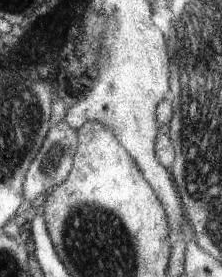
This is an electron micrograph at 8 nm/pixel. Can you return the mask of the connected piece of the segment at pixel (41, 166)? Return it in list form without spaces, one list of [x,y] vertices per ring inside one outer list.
[[[64,120],[59,125],[55,125],[48,133],[43,142],[40,152],[30,165],[29,172],[25,182],[25,198],[26,200],[36,200],[38,196],[42,199],[51,192],[51,190],[59,184],[62,184],[70,174],[74,166],[75,156],[79,145],[78,131],[74,130]]]

